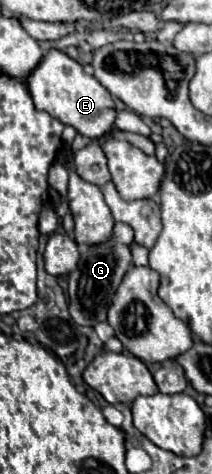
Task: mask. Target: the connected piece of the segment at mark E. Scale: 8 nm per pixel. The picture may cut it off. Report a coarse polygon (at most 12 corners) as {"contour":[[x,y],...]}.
{"contour":[[51,48],[27,76],[37,110],[99,138],[111,94]]}

